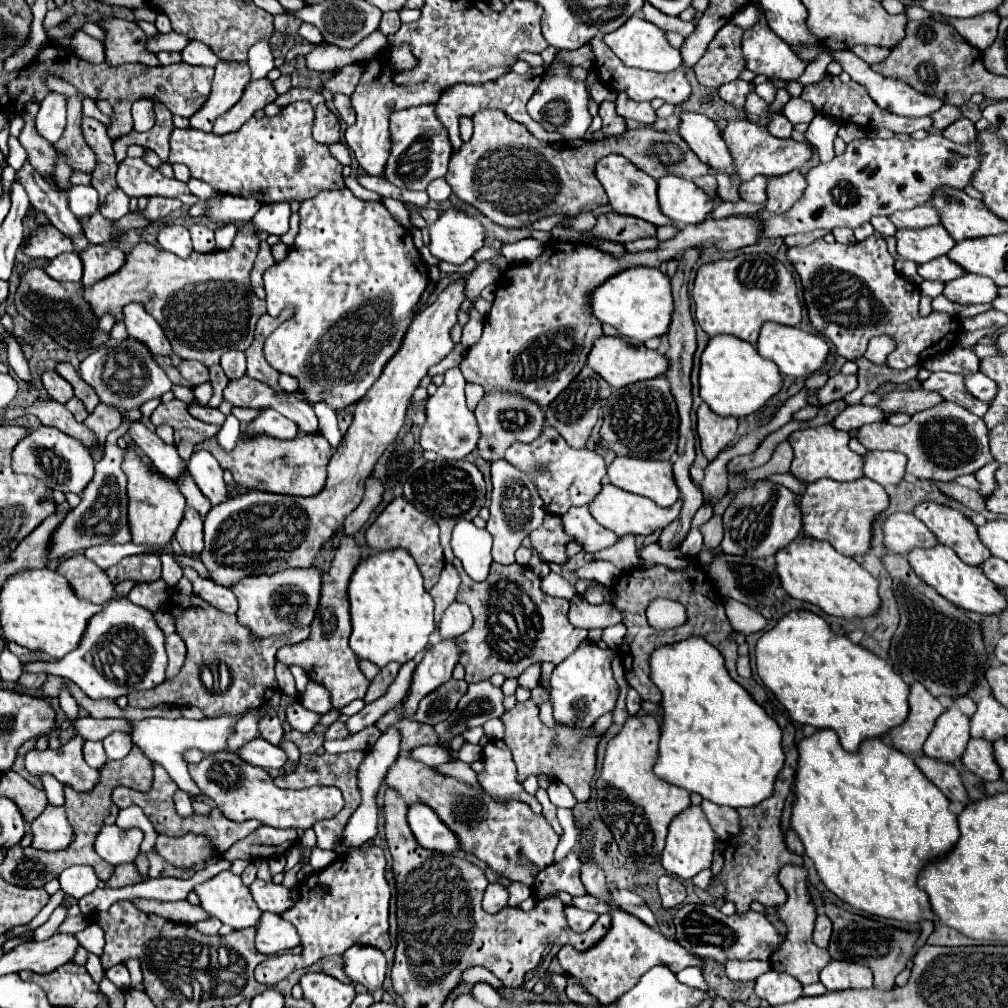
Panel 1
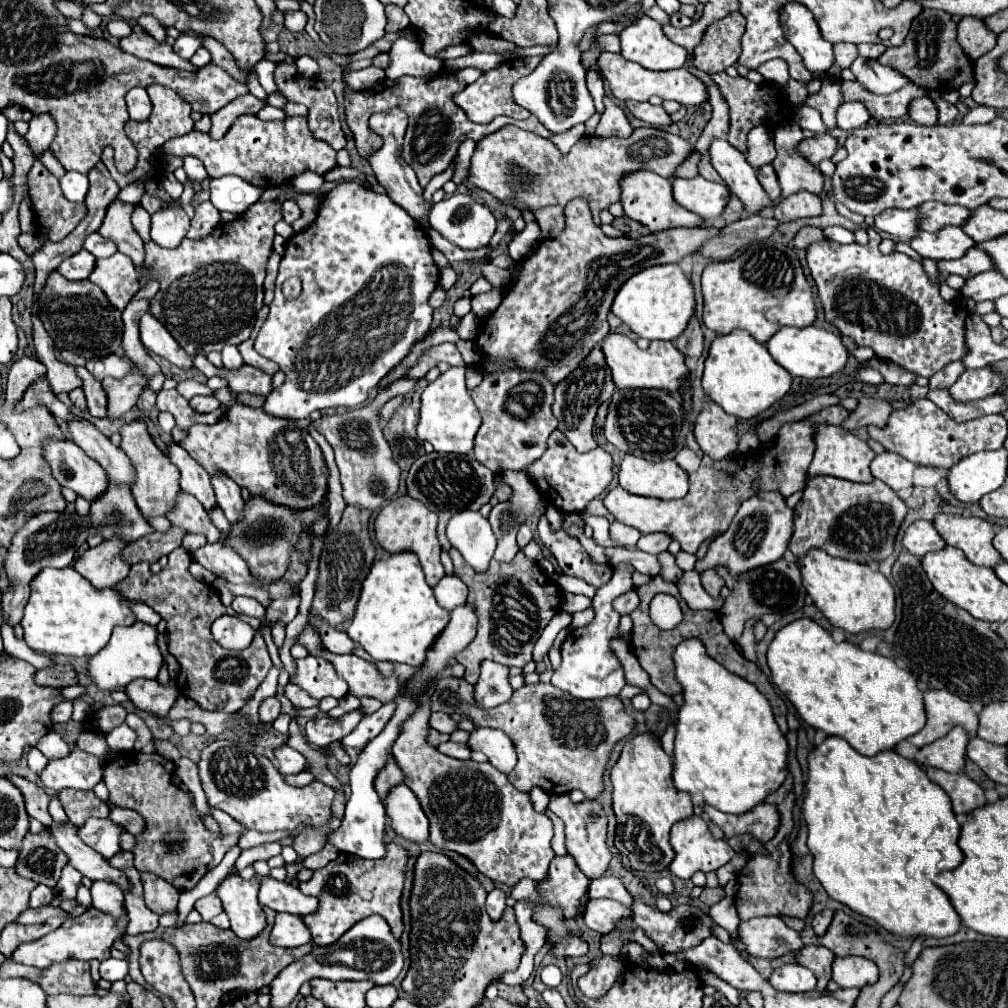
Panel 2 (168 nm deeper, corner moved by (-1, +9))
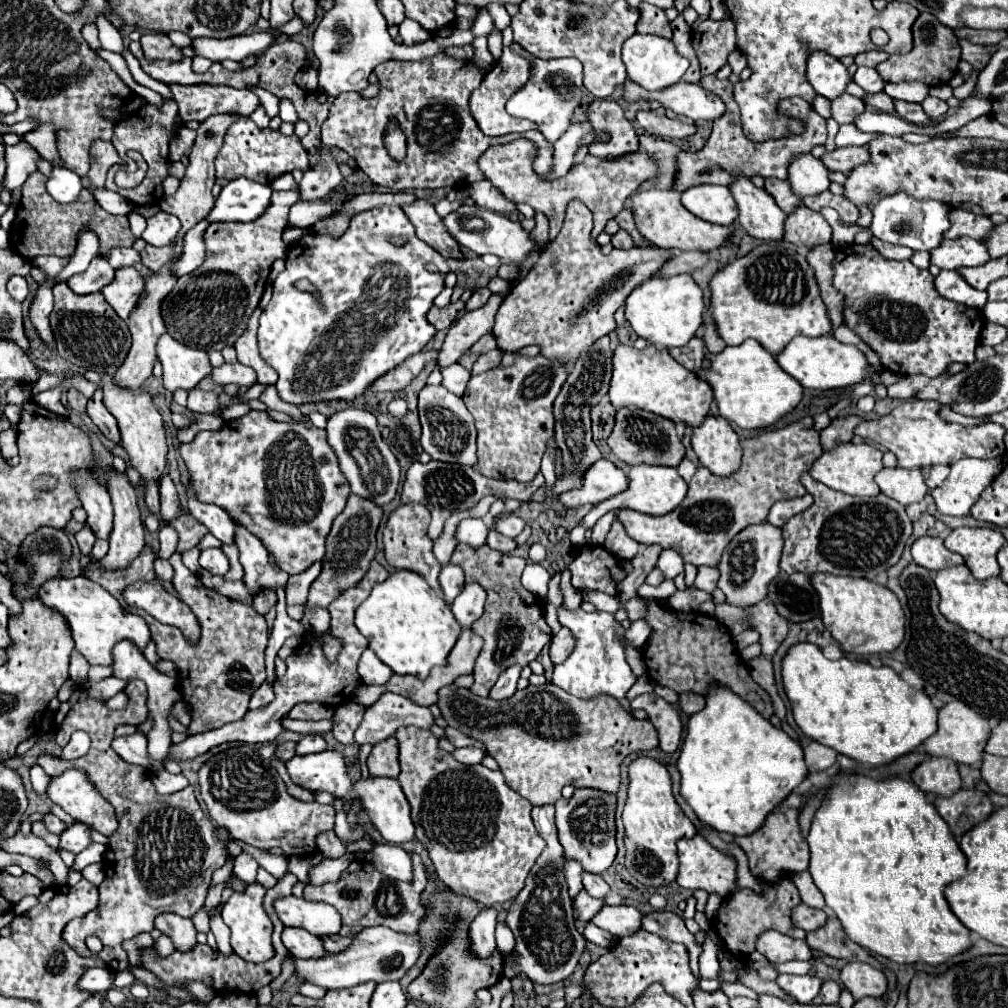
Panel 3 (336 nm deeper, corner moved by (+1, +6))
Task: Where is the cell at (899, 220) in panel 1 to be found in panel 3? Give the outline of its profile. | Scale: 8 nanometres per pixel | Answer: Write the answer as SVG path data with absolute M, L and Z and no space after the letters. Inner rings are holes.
M962 208L954 210L954 214L950 218L954 218L950 230L946 232L946 238L950 238L950 240L968 236L968 238L974 238L978 242L984 242L990 236L990 232L994 230L994 224L990 218L976 216L968 210L962 210Z

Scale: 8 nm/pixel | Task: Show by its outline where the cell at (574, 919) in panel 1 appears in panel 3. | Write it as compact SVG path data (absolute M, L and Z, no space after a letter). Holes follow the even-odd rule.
M632 904L620 906L604 906L598 916L592 920L598 928L608 930L612 936L622 938L636 934L642 928L642 912Z

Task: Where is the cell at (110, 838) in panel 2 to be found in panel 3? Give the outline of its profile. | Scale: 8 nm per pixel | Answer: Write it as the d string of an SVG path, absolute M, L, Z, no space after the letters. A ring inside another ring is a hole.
M74 824L68 826L62 834L60 834L60 844L58 844L58 852L60 850L68 850L74 854L80 854L88 844L90 844L90 828L86 824Z

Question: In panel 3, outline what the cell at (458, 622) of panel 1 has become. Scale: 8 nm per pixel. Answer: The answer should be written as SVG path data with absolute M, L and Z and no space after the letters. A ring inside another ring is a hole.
M446 564L442 566L442 572L440 572L440 586L442 586L442 594L444 594L444 600L448 604L452 604L452 600L460 594L462 586L464 586L464 570L456 564Z

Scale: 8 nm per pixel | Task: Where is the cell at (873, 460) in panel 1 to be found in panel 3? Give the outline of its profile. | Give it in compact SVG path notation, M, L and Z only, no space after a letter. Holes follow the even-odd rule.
M884 468L876 478L884 496L910 506L914 502L922 502L928 494L928 486L920 470L906 468Z

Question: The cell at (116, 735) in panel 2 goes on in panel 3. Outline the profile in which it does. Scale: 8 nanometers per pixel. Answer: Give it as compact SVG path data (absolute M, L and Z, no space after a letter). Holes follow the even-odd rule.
M134 732L132 736L114 738L112 748L114 748L114 752L116 752L122 760L126 760L128 764L144 766L144 768L150 770L150 772L162 768L162 762L152 760L152 758L148 756L148 750L146 750L146 736L144 736L142 732Z

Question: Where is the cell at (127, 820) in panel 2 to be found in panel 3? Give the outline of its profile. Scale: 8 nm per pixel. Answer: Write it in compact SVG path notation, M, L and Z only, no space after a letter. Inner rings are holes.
M68 770L66 774L52 778L48 786L48 798L76 820L96 828L100 834L110 836L118 828L114 808L106 802L82 770Z

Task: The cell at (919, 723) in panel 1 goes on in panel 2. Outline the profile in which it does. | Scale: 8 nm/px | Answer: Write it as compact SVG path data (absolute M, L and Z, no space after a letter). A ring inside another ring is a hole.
M944 689L924 691L924 709L926 709L924 729L908 737L908 743L916 747L924 747L944 737L954 725L962 725L968 733L976 733L978 715L972 711L968 701L960 699L950 691Z

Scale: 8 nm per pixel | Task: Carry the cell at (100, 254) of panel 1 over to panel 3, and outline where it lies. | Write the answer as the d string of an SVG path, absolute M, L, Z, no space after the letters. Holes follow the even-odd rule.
M128 266L128 268L116 270L114 282L110 282L110 286L106 286L106 290L102 290L102 294L104 294L106 302L116 310L116 314L122 320L126 320L144 292L142 284L144 284L142 274L136 268Z

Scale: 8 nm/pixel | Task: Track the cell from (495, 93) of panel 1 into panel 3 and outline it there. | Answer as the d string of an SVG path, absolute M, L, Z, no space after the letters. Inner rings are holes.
M512 28L506 30L504 34L504 52L502 52L502 58L498 60L496 66L492 66L492 70L486 74L486 78L482 80L480 88L474 90L474 94L470 96L470 110L472 110L472 116L478 124L478 128L486 134L486 136L504 136L504 134L514 134L514 132L528 132L528 130L536 130L538 126L530 120L518 120L514 116L510 116L506 112L506 100L516 94L518 90L522 90L526 86L526 80L530 76L530 64L526 58L522 58L520 54L512 52L510 46L512 46Z

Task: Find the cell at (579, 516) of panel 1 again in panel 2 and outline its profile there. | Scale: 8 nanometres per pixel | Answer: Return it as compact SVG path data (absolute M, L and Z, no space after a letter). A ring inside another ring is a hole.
M592 499L592 501L586 505L586 511L588 511L590 515L604 515L610 523L614 521L614 517L606 511L606 507L602 505L602 501L600 501L600 499Z

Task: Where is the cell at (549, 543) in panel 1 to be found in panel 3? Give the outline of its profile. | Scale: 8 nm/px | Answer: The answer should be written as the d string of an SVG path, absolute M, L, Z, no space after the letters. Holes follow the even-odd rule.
M582 546L568 568L572 572L570 582L578 592L598 590L616 596L618 584L626 578L622 562L602 546Z

